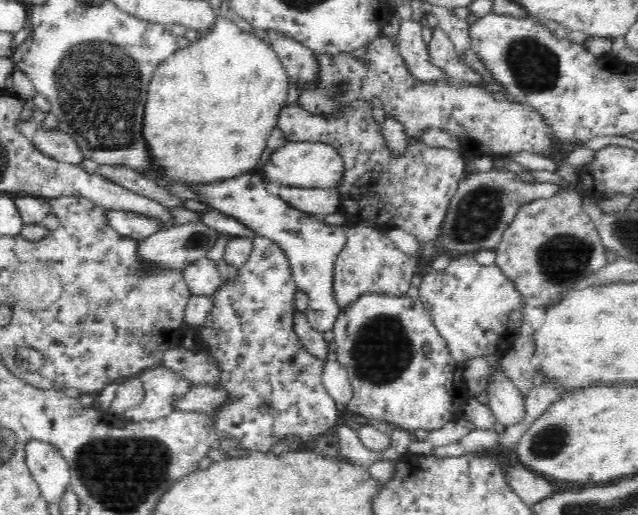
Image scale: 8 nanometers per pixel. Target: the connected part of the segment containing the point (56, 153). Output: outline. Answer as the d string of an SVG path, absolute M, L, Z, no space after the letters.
M59 128L37 130L31 137L30 144L39 153L55 161L77 165L83 161L75 140Z

